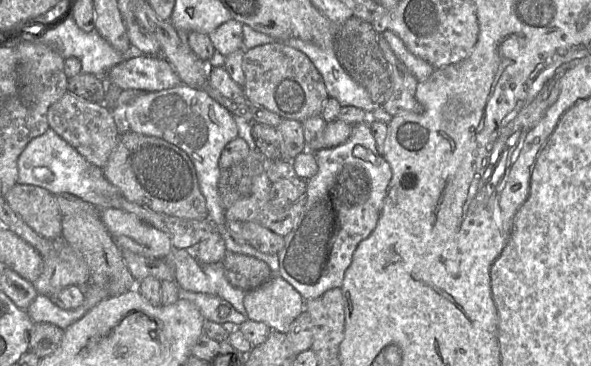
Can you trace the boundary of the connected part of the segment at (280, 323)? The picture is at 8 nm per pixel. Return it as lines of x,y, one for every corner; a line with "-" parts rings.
279,274
273,275
260,287
246,292
244,306
248,319
265,323
272,331
287,333
291,323
301,314
305,300
301,294

